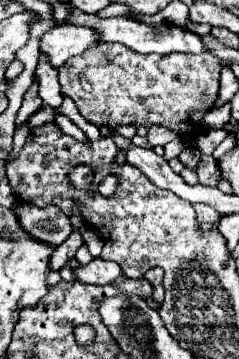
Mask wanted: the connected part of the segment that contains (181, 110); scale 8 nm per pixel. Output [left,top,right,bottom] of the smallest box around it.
[59,44,221,138]

